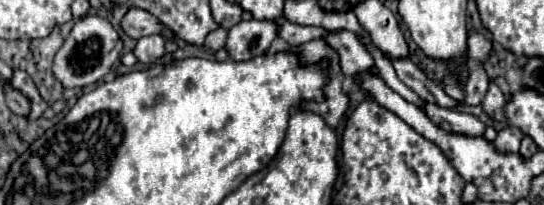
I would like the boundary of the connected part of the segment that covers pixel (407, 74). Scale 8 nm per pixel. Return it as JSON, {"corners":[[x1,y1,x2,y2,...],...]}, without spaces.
{"corners":[[401,58,401,60,393,60,395,72,399,76,399,80,409,86,419,98,423,98,425,102,435,102,439,106,447,106,453,108,457,102,449,102,449,96,445,92,439,92,439,86,435,82,431,82,425,72,415,66,409,58]]}

